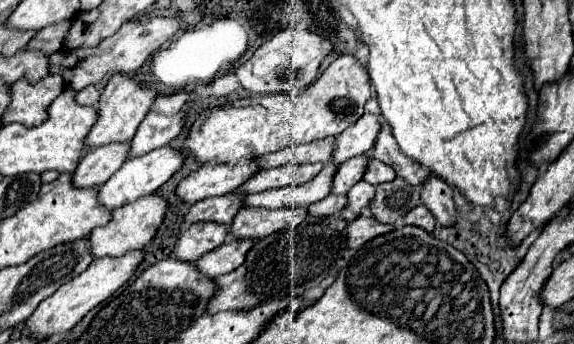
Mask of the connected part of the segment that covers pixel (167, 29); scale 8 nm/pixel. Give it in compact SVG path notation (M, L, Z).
M160 16L144 22L126 22L114 36L102 40L96 48L78 48L72 50L68 56L54 52L50 56L50 72L64 76L64 82L72 90L82 90L90 84L98 84L112 72L134 72L146 62L146 58L152 52L156 52L164 42L168 42L180 30L180 26L182 24L178 16Z

